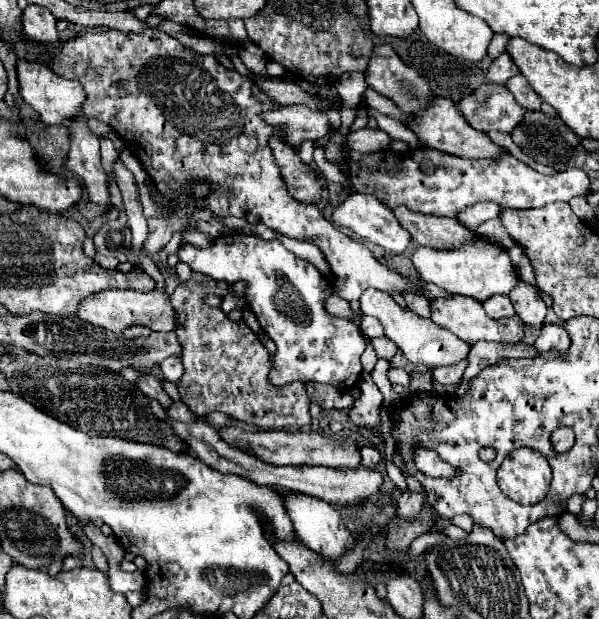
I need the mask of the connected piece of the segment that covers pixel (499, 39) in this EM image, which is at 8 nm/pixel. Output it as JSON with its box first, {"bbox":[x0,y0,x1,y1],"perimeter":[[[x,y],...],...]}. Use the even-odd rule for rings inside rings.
{"bbox":[487,34,511,58],"perimeter":[[[495,34],[493,40],[491,40],[491,44],[489,44],[489,52],[487,54],[491,58],[497,58],[505,50],[505,46],[507,46],[509,40],[511,40],[511,36],[507,36],[507,34]]]}

